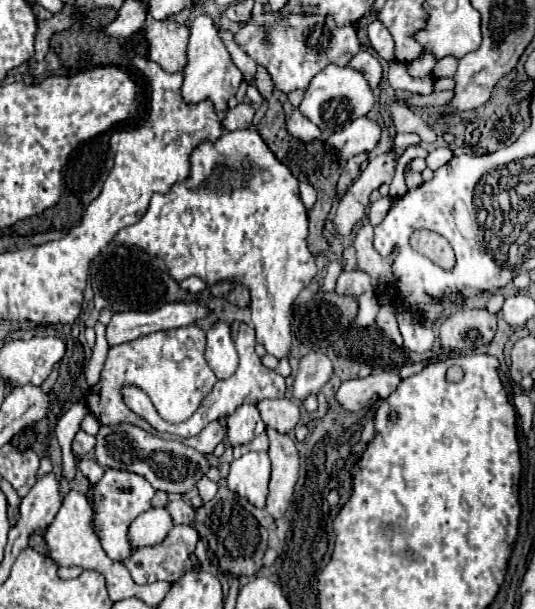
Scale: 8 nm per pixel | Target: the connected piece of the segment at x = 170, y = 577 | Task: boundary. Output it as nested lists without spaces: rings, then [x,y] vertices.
[[[176,525],[176,527],[172,527],[168,537],[160,545],[146,547],[146,549],[136,549],[130,555],[126,567],[128,567],[130,575],[132,575],[132,579],[136,583],[140,583],[140,585],[142,583],[154,583],[154,581],[170,581],[170,583],[174,583],[184,573],[192,571],[192,567],[194,567],[192,565],[192,553],[194,553],[196,543],[198,543],[198,533],[196,533],[196,529],[192,525]]]

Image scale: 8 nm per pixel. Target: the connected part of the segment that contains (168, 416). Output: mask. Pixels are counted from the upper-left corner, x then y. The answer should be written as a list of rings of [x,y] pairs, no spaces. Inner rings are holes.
[[[178,327],[172,331],[158,331],[144,335],[142,339],[134,339],[130,343],[120,343],[110,347],[110,357],[104,363],[100,391],[90,391],[86,397],[88,411],[102,423],[102,425],[118,425],[118,423],[132,423],[148,433],[160,435],[156,429],[148,425],[146,419],[132,413],[124,399],[120,399],[120,383],[136,383],[142,385],[146,395],[152,399],[152,405],[160,413],[160,417],[168,423],[182,423],[192,417],[192,413],[200,407],[204,397],[212,391],[214,383],[218,381],[212,369],[204,359],[206,347],[206,333],[198,327]]]

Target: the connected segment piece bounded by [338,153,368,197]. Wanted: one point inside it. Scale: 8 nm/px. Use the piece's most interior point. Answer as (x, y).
(351, 170)

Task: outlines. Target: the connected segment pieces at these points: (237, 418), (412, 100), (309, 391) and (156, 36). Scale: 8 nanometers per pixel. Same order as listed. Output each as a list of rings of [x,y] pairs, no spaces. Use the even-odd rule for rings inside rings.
[[[244,403],[240,405],[230,417],[228,417],[228,425],[226,425],[226,437],[228,443],[232,447],[236,445],[246,445],[250,443],[256,435],[260,435],[264,431],[264,423],[260,419],[260,413],[256,409],[256,405]]]
[[[444,91],[444,93],[430,93],[430,95],[412,95],[408,99],[404,99],[406,105],[412,107],[432,107],[432,105],[444,105],[448,101],[448,95],[452,95],[452,91]]]
[[[318,351],[304,355],[296,367],[296,381],[292,395],[304,401],[308,395],[318,395],[326,381],[332,377],[332,361]]]
[[[146,15],[146,41],[148,57],[158,63],[166,73],[176,73],[184,67],[184,51],[188,47],[188,27],[174,19],[156,21]]]

